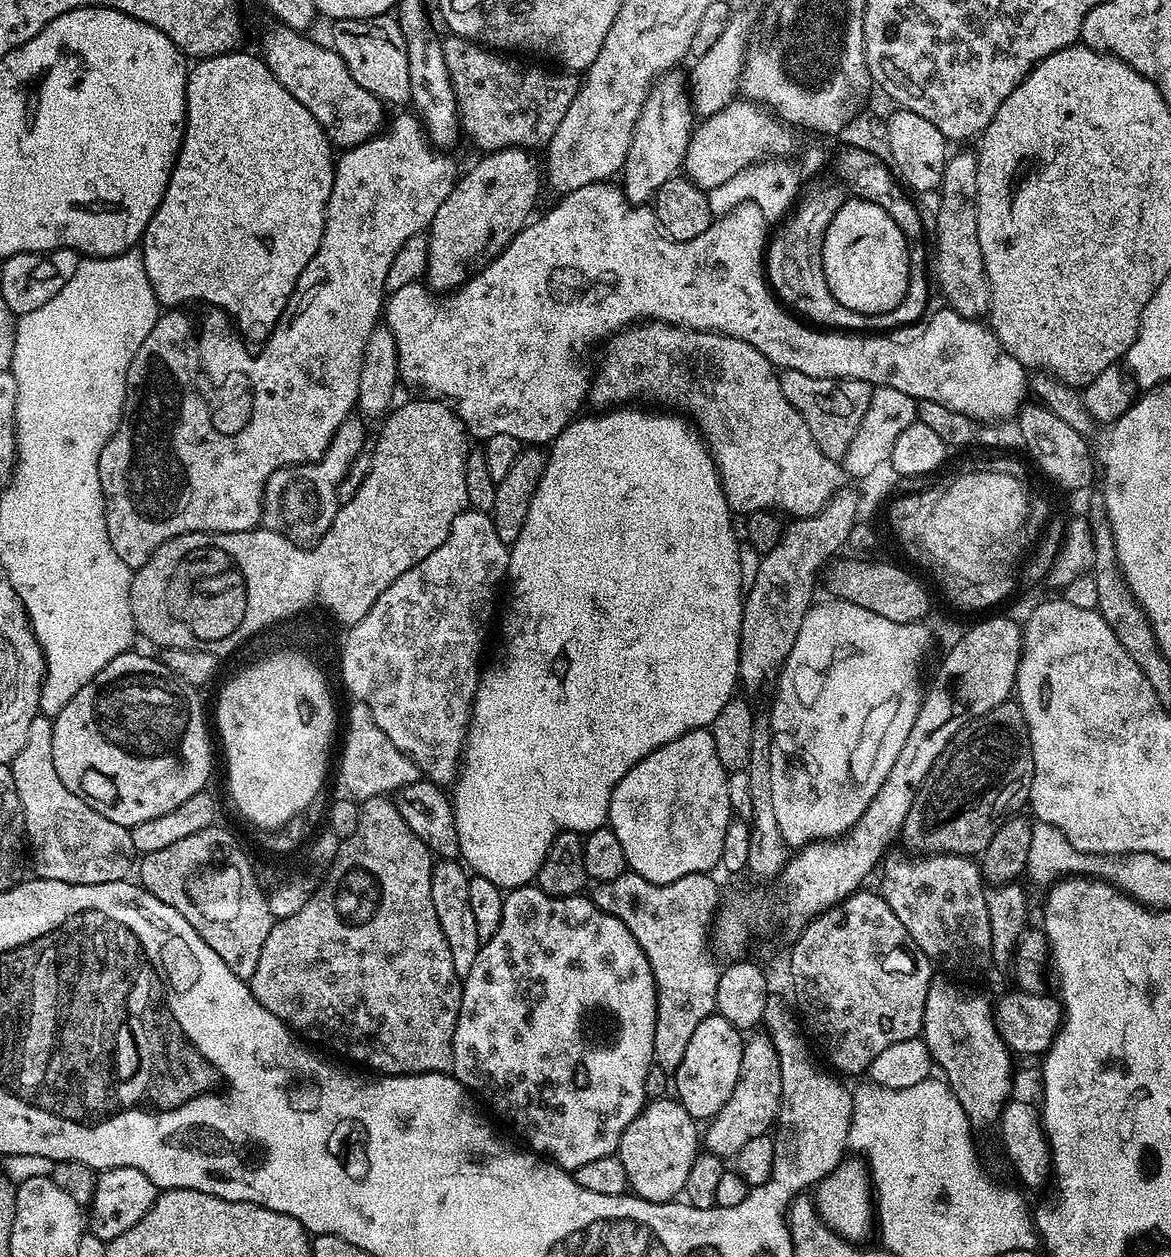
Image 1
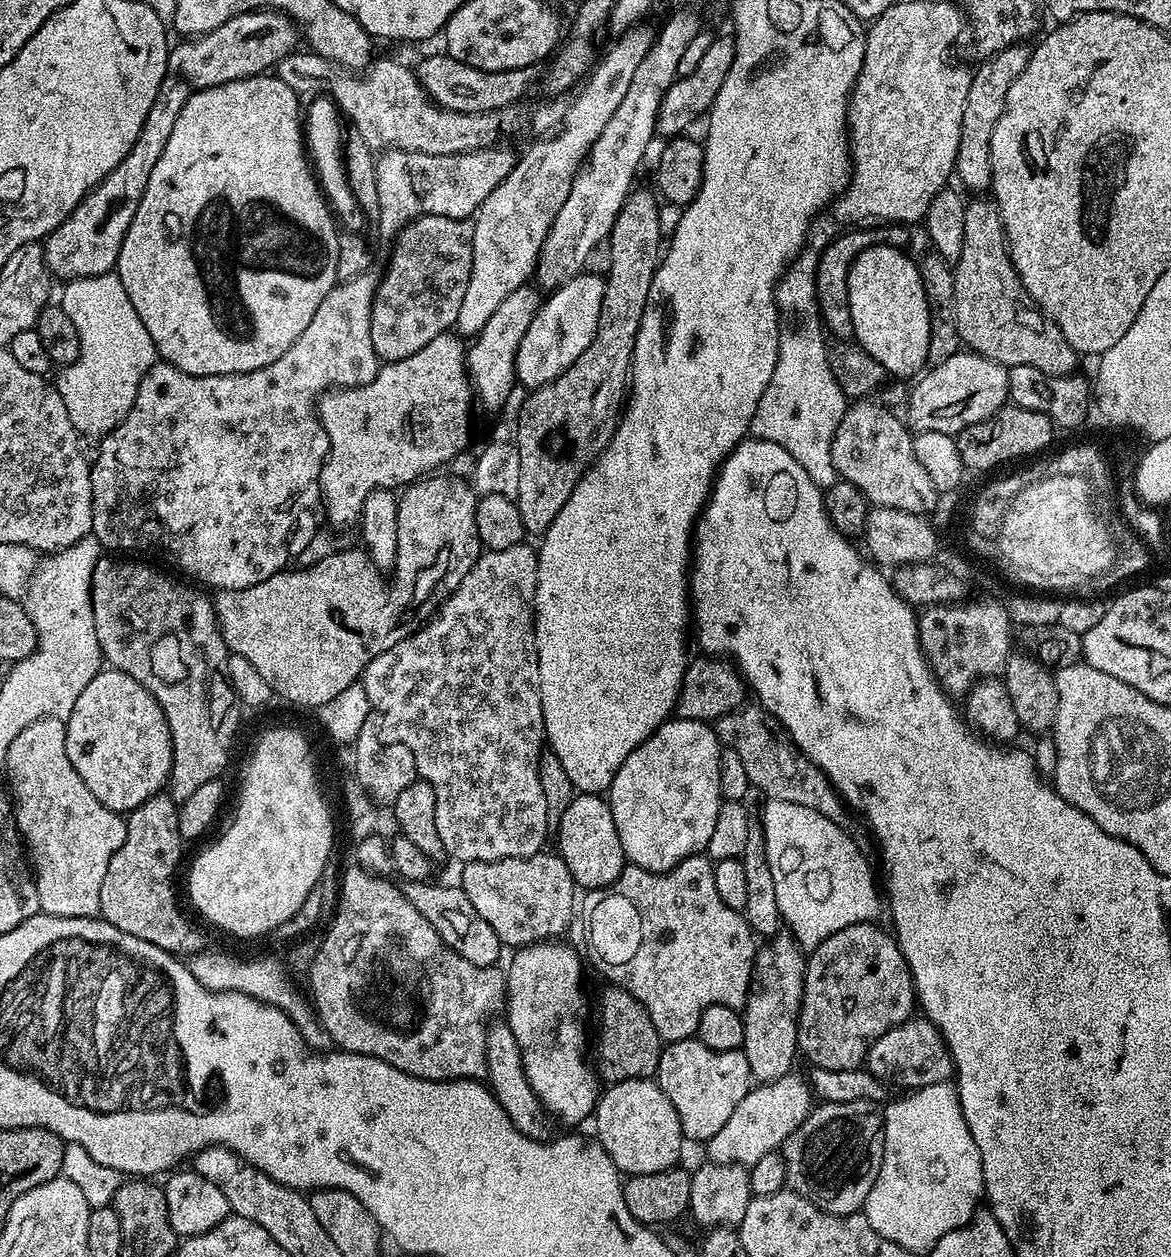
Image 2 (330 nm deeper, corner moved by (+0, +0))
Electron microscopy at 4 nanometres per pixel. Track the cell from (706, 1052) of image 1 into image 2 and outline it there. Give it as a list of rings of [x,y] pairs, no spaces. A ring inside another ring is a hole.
[[[699,1042],[669,1043],[660,1053],[655,1079],[666,1098],[672,1100],[687,1139],[700,1142],[714,1138],[714,1134],[726,1126],[730,1114],[734,1114],[738,1102],[746,1098],[753,1083],[752,1071],[743,1051],[712,1052],[710,1046]]]

